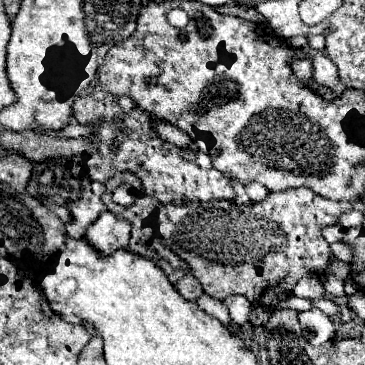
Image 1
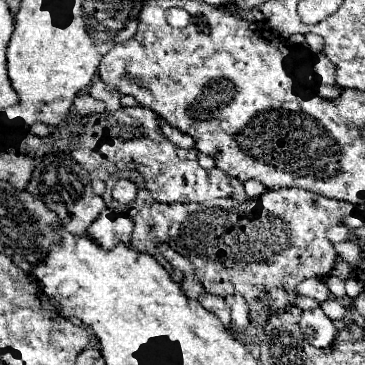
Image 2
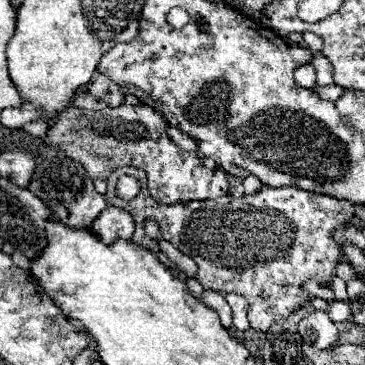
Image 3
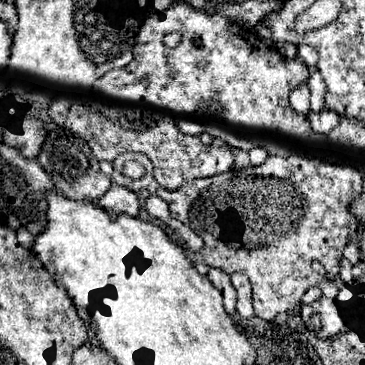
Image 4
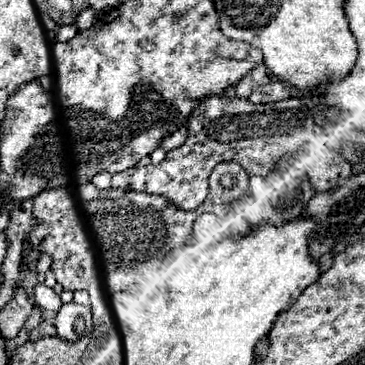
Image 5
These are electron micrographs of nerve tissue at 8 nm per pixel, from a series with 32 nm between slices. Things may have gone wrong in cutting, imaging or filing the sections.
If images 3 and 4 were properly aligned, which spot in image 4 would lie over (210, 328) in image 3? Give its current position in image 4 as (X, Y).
(214, 312)

